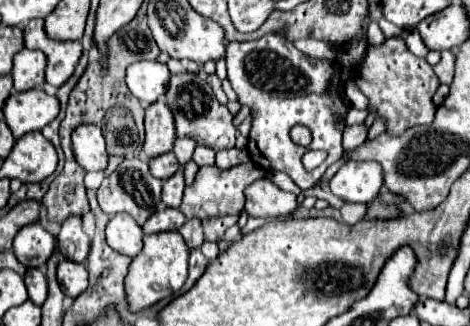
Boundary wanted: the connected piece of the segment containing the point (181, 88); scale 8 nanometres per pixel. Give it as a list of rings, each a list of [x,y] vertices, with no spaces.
[[[190,72],[174,74],[170,78],[168,90],[166,90],[166,100],[168,100],[168,106],[172,108],[172,114],[176,120],[178,138],[182,138],[182,136],[194,138],[200,146],[212,148],[214,152],[234,148],[236,128],[232,124],[232,114],[228,112],[228,108],[218,104],[218,100],[212,94],[212,88],[200,76],[190,74]]]

